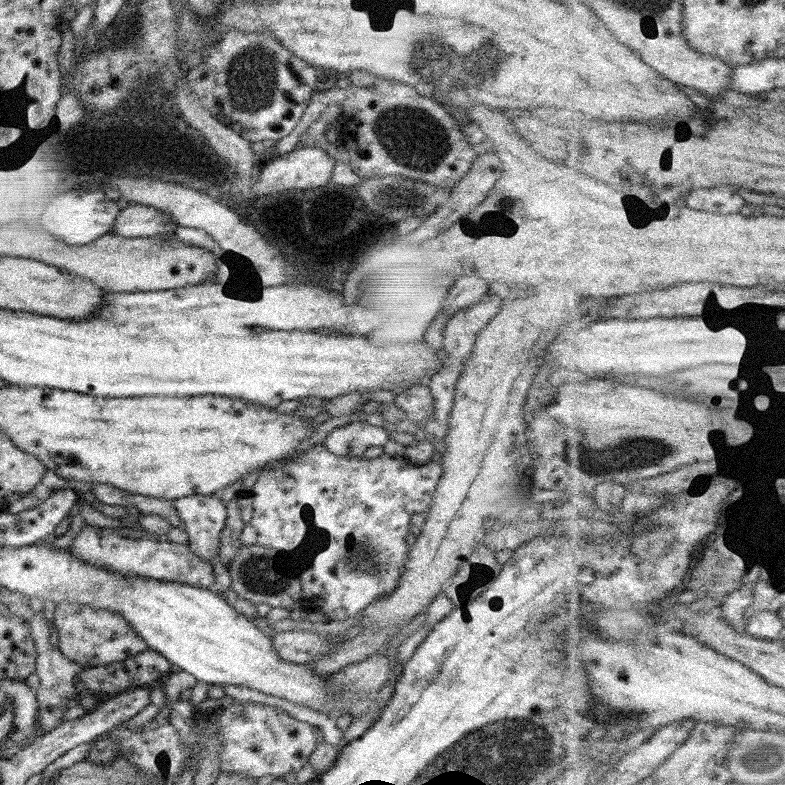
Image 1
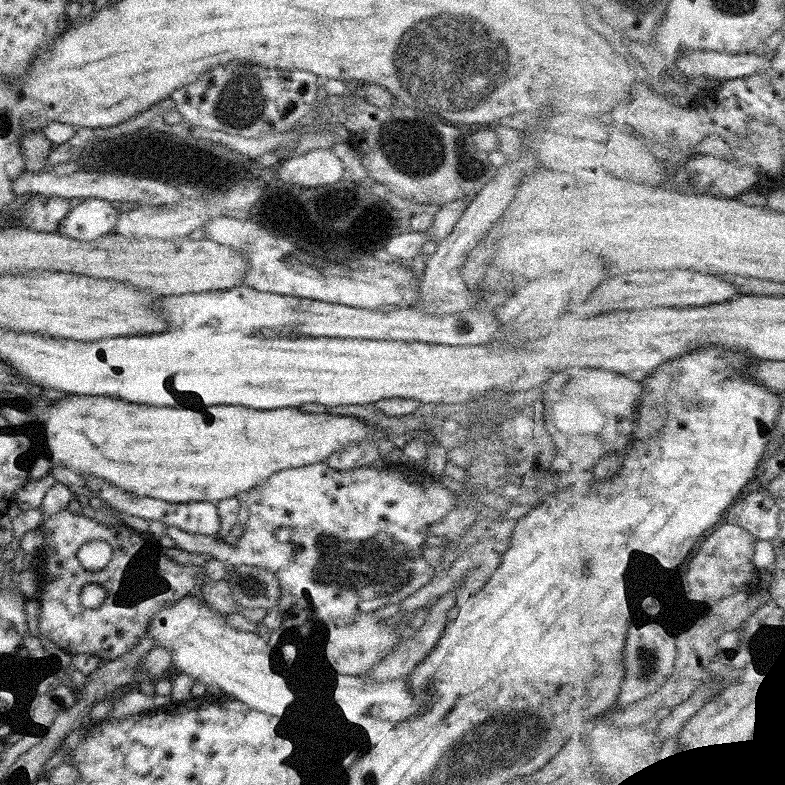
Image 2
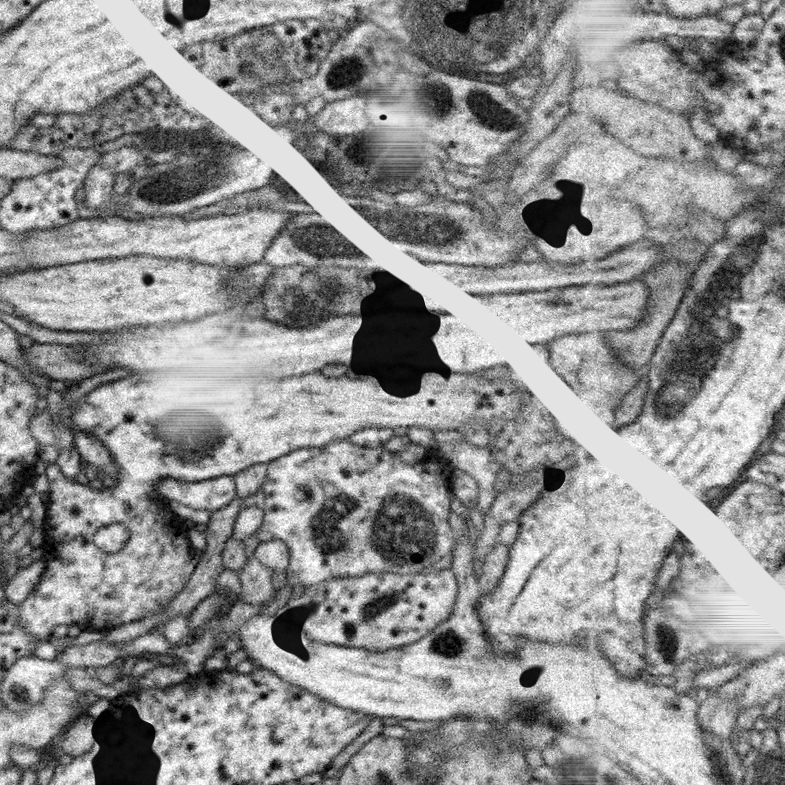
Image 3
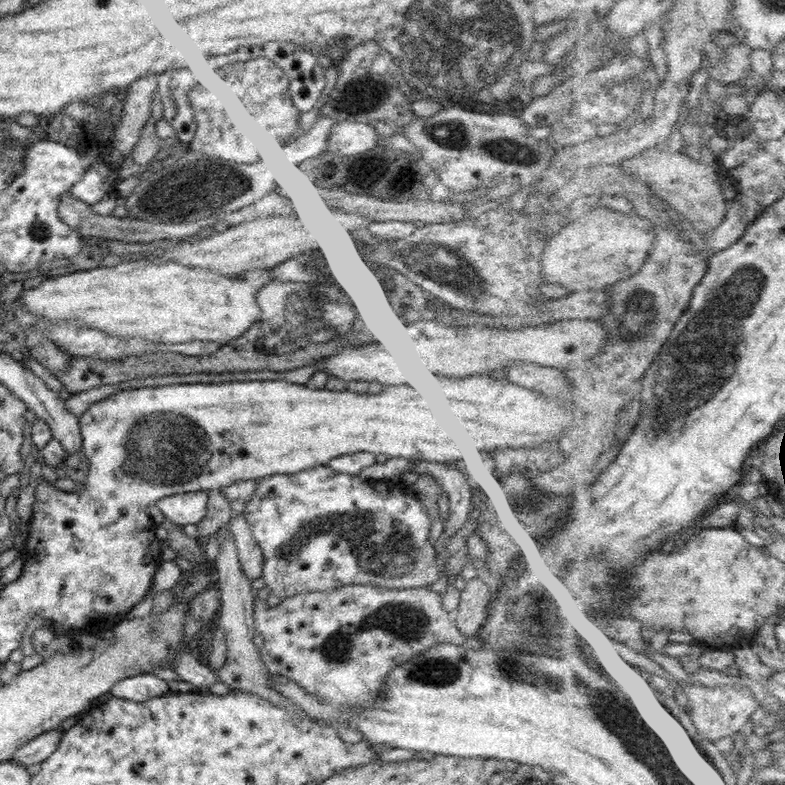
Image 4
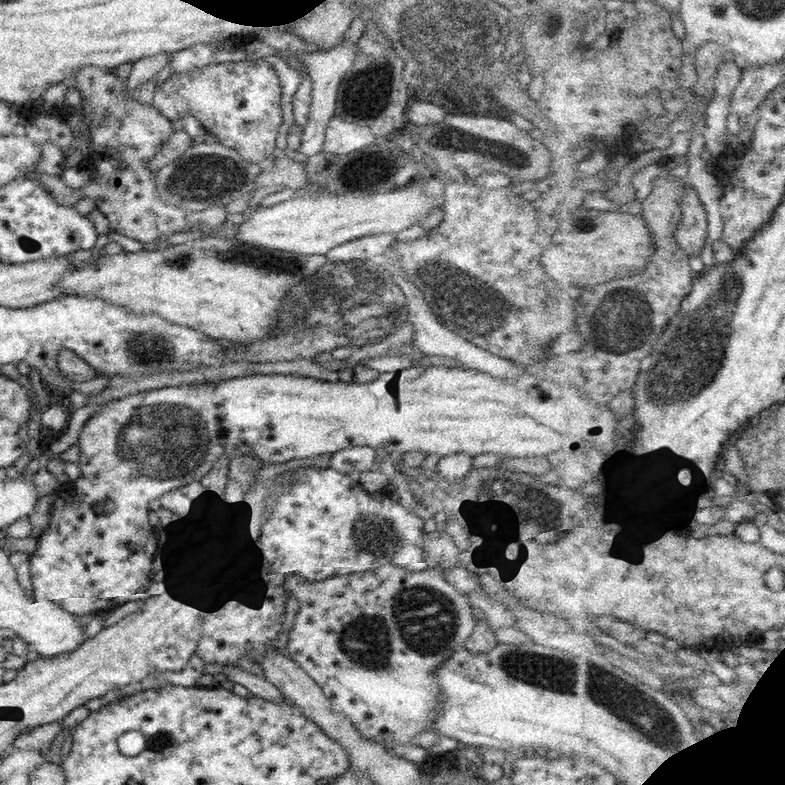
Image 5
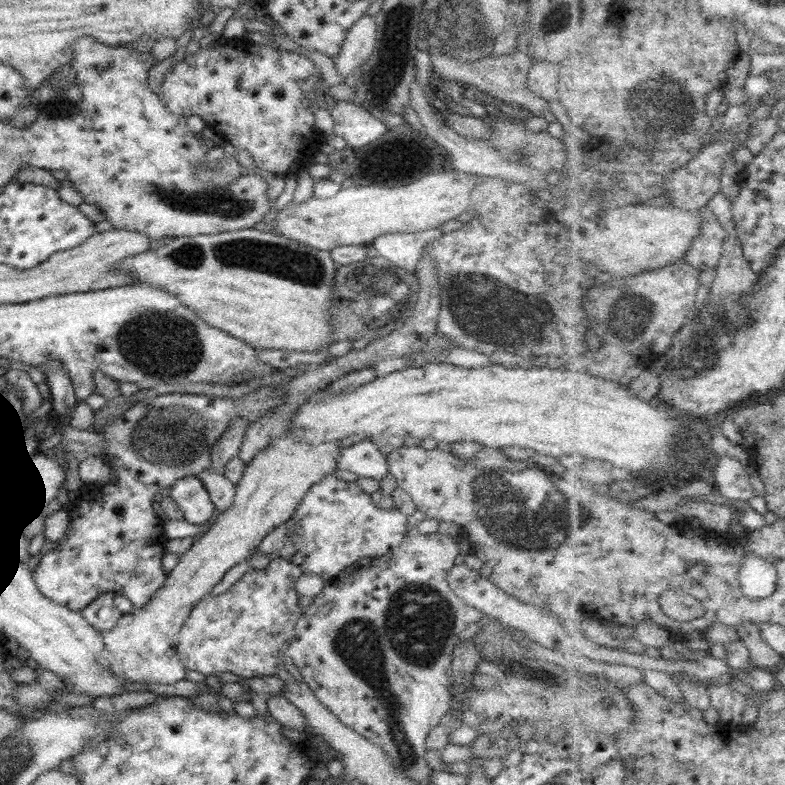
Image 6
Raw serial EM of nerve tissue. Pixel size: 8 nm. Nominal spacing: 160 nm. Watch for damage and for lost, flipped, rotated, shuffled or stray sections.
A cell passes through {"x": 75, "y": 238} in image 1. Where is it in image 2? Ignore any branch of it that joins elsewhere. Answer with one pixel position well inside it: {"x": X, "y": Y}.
{"x": 91, "y": 219}

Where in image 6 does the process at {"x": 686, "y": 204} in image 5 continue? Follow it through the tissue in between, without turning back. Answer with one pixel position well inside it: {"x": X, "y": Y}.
{"x": 706, "y": 251}

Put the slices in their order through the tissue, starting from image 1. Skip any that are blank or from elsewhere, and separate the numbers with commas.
1, 2, 3, 4, 5, 6

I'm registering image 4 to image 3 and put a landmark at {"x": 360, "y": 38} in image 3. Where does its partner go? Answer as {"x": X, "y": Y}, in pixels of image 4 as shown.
{"x": 352, "y": 71}

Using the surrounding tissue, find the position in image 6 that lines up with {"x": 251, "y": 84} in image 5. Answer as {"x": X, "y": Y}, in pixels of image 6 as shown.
{"x": 259, "y": 83}

